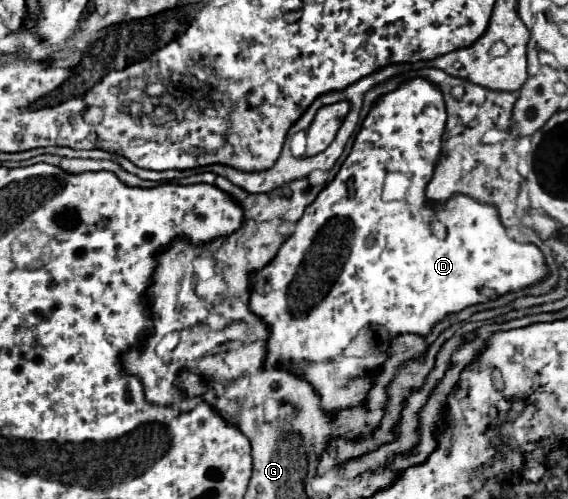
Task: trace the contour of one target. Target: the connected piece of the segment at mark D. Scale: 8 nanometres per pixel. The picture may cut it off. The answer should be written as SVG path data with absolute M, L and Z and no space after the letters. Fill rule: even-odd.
M415 78L415 80L409 80L405 82L401 88L397 88L395 92L389 92L387 96L381 96L377 100L377 104L371 108L371 112L367 114L367 118L363 120L361 124L361 130L359 134L355 136L355 144L353 144L353 150L351 154L345 158L341 170L337 172L337 176L319 192L319 196L315 198L313 204L307 206L303 218L297 222L297 228L295 232L283 242L283 246L279 248L277 256L269 262L269 266L265 266L261 272L255 272L253 274L253 280L251 280L251 298L249 298L249 308L261 316L269 326L271 326L271 338L269 338L269 356L267 356L267 364L285 364L287 368L291 370L301 370L301 374L305 374L305 378L317 388L317 392L321 394L321 406L327 408L327 410L341 410L341 408L347 408L347 406L355 406L359 404L367 390L371 388L371 380L365 376L369 370L377 370L387 354L383 352L383 346L399 332L417 332L421 336L425 336L435 322L439 322L445 314L449 312L459 312L463 310L465 306L471 306L471 304L477 304L477 302L485 302L489 298L497 298L505 292L511 292L511 290L519 290L519 288L525 288L533 282L537 282L539 278L543 278L547 274L547 266L543 262L543 254L537 246L531 246L531 244L519 244L515 240L511 240L503 228L503 224L499 222L499 216L497 216L497 210L493 206L487 206L487 204L481 204L481 202L475 202L467 196L453 196L443 208L427 208L425 206L425 196L423 196L423 190L425 190L425 184L429 182L431 174L433 174L433 168L435 168L435 162L439 158L439 152L441 152L441 136L443 136L443 130L445 130L445 102L443 102L443 94L431 86L431 82L423 80L423 78ZM387 172L403 172L403 174L409 174L409 180L411 180L411 188L407 192L407 198L405 200L399 200L399 202L385 202L381 198L381 186L383 186L383 180L385 180L385 174Z

